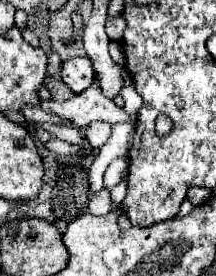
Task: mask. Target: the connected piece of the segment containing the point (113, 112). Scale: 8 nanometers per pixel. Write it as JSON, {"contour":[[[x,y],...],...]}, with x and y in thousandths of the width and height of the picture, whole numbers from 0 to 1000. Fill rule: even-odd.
{"contour":[[[444,286],[398,330],[324,351],[315,366],[204,359],[185,366],[185,388],[218,409],[250,409],[315,438],[343,438],[333,460],[361,467],[370,482],[389,482],[389,460],[417,453],[426,438],[491,438],[509,453],[556,446],[556,438],[611,446],[611,431],[556,388],[537,388],[528,366],[481,351]]]}

